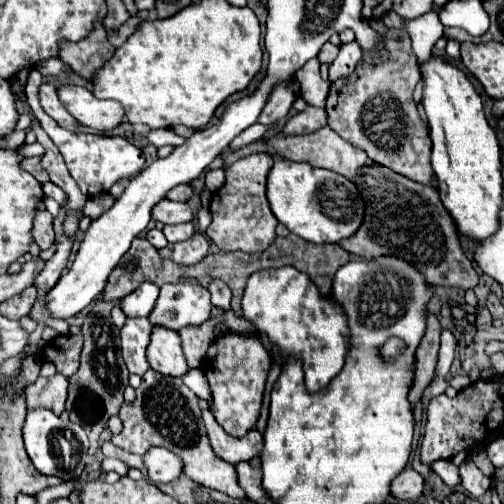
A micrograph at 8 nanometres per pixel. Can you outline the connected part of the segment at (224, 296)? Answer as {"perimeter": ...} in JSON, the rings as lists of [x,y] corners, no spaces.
{"perimeter":[[[212,280],[210,282],[210,294],[212,294],[212,304],[216,306],[216,308],[220,308],[220,310],[228,310],[230,308],[230,298],[232,298],[232,294],[230,294],[230,288],[222,282],[222,280]]]}

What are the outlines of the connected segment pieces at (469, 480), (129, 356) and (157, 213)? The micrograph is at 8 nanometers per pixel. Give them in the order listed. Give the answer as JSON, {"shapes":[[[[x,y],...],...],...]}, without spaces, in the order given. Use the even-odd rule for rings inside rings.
{"shapes":[[[[468,458],[460,464],[460,474],[462,474],[462,488],[472,496],[472,498],[480,498],[488,492],[490,488],[490,478],[484,476],[476,464]]],[[[132,318],[126,320],[124,328],[120,330],[122,338],[122,358],[130,374],[142,376],[150,366],[146,360],[146,348],[150,344],[152,324],[146,318]]],[[[160,200],[160,204],[152,210],[152,218],[162,224],[182,224],[194,220],[194,210],[186,202]]]]}

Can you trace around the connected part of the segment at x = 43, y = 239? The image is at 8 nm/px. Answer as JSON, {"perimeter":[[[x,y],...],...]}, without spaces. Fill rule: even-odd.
{"perimeter":[[[36,210],[34,220],[34,242],[40,246],[40,250],[48,250],[54,244],[54,228],[52,228],[52,216],[48,210]]]}

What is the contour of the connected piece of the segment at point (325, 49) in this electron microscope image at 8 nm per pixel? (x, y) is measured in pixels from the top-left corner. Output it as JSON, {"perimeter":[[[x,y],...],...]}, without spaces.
{"perimeter":[[[326,42],[326,44],[322,46],[320,54],[318,54],[318,60],[320,60],[320,62],[326,62],[326,64],[332,64],[332,60],[336,58],[336,54],[338,54],[338,46],[332,46],[330,42]]]}

